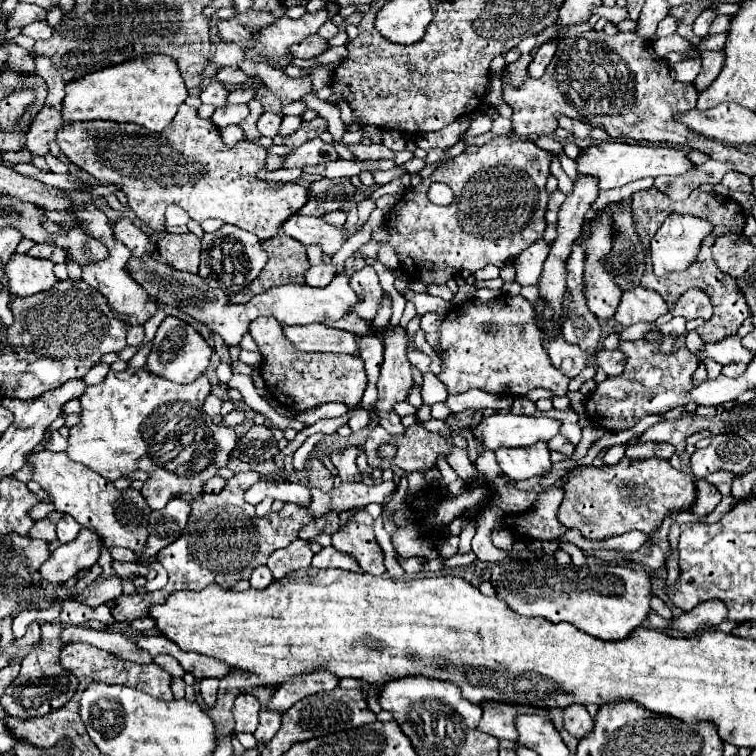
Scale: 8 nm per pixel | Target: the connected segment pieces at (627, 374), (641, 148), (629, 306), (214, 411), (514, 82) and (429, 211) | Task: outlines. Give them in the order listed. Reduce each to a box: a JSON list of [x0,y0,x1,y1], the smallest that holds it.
[[586,335,698,431],[576,141,692,189],[614,287,668,327],[204,395,222,417],[506,53,532,89],[388,137,554,285]]

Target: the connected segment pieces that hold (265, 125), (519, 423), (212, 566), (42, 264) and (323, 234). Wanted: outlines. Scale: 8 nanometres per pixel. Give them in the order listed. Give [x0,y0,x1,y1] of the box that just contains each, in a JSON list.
[[258,113,282,137],[470,413,560,451],[142,471,396,605],[6,253,58,297],[282,215,346,255]]

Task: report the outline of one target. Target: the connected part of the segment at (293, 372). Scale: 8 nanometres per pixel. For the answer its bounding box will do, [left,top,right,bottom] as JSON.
[250,319,366,413]

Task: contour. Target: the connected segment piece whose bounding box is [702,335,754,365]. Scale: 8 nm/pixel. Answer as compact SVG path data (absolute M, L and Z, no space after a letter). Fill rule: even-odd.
M734 335L722 343L714 343L714 345L706 345L702 355L708 355L712 359L716 359L720 365L728 365L728 363L750 363L752 359L752 351L746 351L740 343L740 337Z

